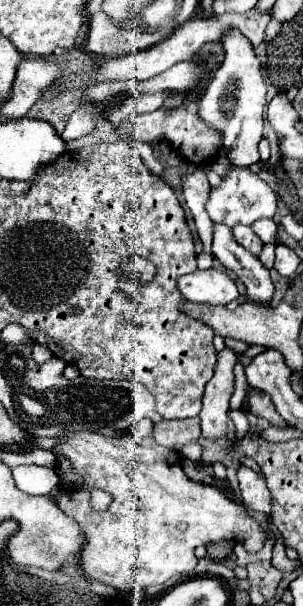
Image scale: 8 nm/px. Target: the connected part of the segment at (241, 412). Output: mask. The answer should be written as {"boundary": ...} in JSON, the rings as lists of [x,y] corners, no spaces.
{"boundary":[[[242,405],[242,407],[238,407],[238,409],[230,409],[230,411],[228,411],[228,417],[234,421],[234,425],[236,425],[236,433],[238,433],[238,435],[246,433],[246,431],[248,431],[248,427],[250,427],[246,413],[248,413],[248,411],[246,411],[246,405]]]}

